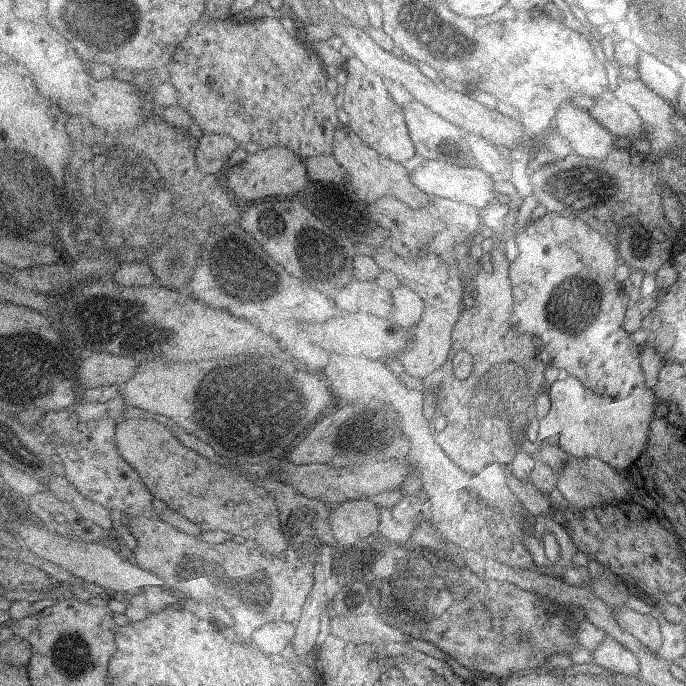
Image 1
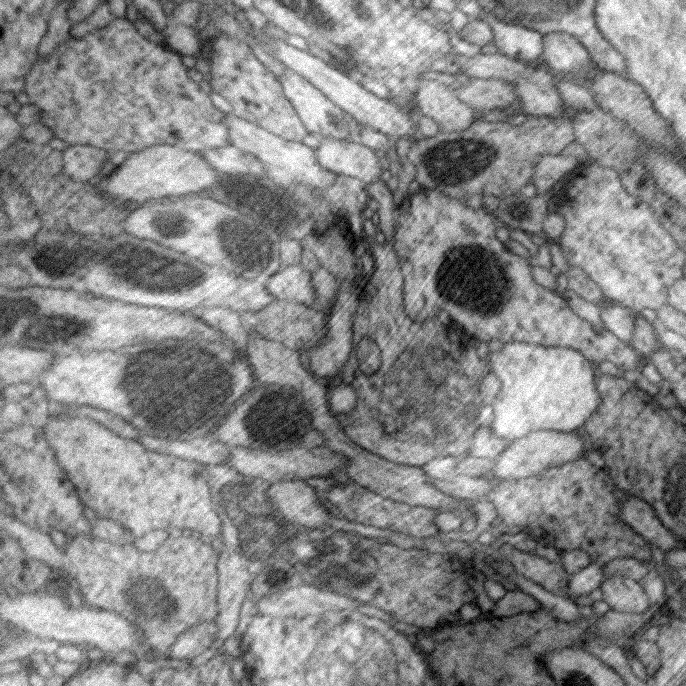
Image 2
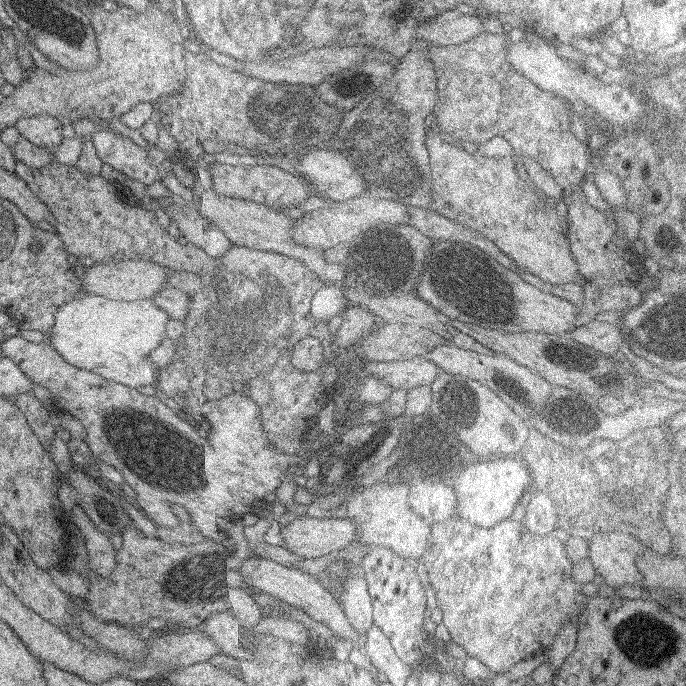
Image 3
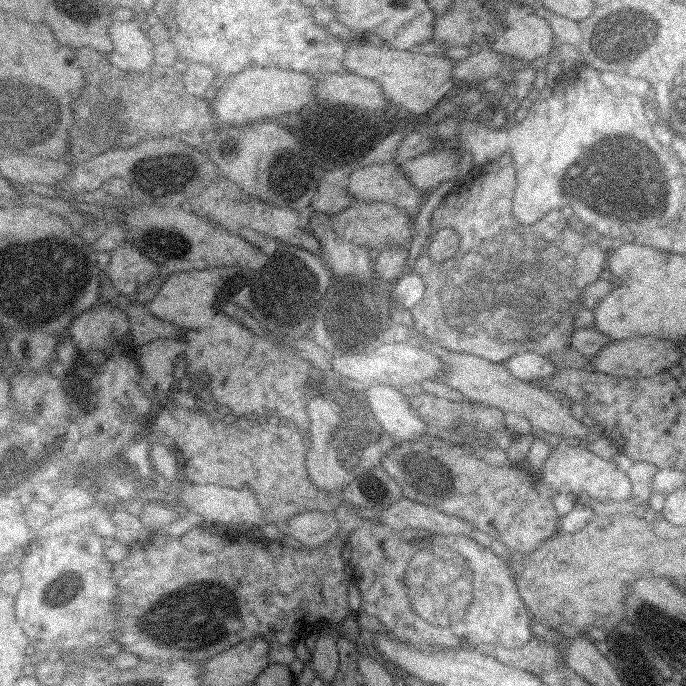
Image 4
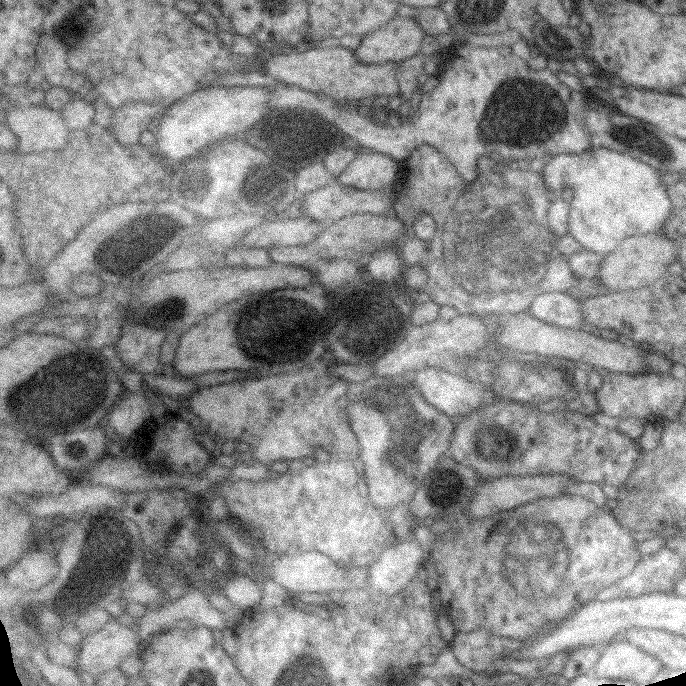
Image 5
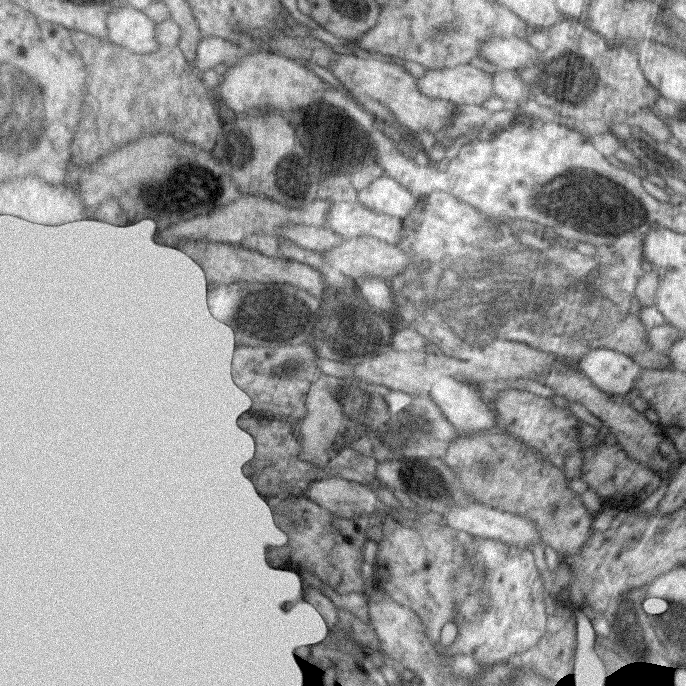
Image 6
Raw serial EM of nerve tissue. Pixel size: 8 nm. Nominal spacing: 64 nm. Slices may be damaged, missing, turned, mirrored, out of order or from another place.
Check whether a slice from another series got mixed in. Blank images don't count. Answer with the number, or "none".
none

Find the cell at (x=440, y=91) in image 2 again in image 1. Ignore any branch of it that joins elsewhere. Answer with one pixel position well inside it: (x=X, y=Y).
(x=590, y=140)

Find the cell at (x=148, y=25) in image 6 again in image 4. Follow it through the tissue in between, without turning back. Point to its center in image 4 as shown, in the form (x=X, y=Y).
(x=132, y=50)

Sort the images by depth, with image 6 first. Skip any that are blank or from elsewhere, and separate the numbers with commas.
6, 5, 4, 3, 2, 1

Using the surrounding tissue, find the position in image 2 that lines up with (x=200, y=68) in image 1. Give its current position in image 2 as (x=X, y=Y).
(x=52, y=84)

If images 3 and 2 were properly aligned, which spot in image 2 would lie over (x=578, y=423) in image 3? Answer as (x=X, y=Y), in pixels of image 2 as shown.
(x=49, y=253)

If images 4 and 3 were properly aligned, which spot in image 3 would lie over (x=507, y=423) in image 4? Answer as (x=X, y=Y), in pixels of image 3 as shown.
(x=208, y=175)

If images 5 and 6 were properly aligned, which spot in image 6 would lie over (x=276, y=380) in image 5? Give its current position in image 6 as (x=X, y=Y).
(x=249, y=353)

